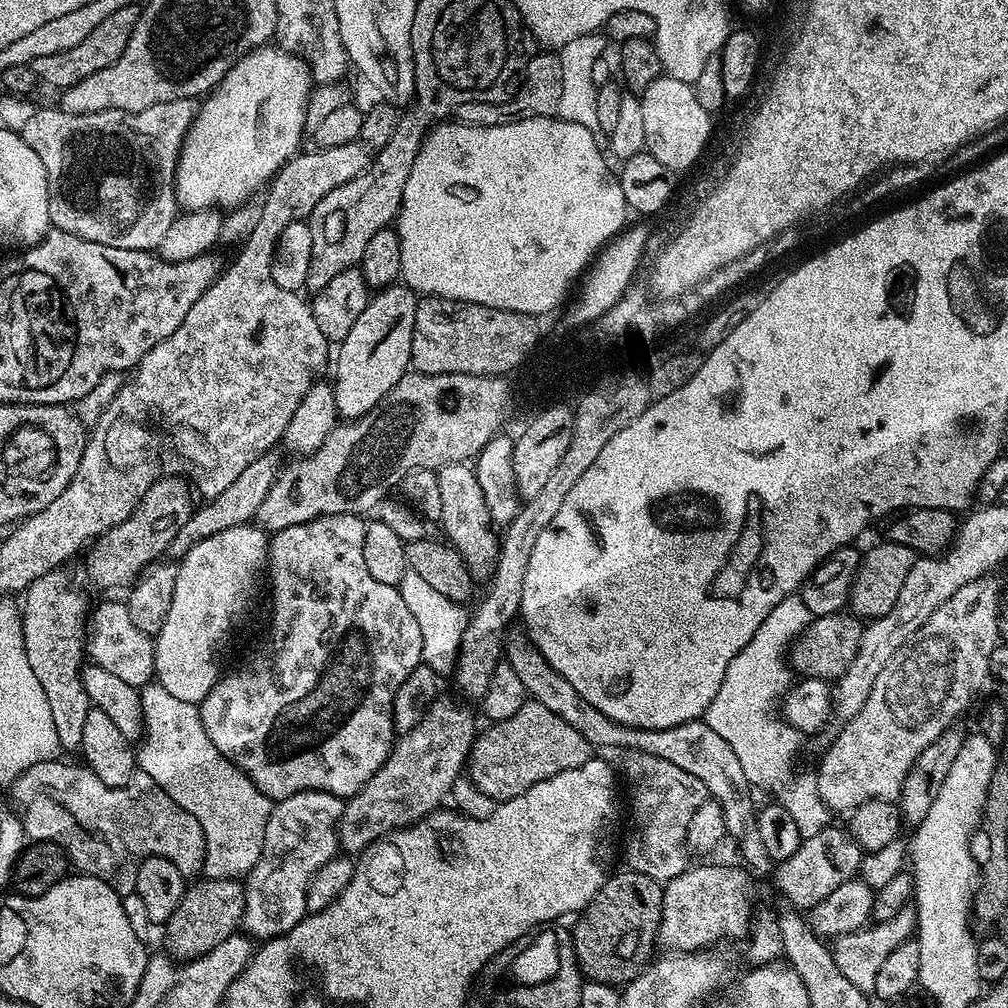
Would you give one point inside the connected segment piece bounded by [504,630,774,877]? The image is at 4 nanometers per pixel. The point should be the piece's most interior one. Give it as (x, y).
(696, 748)

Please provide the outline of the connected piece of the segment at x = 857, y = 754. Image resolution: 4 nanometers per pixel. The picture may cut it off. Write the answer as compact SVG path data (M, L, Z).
M985 574L976 580L966 582L966 586L962 586L962 590L958 590L958 594L954 594L946 603L938 606L938 610L934 610L934 614L930 614L930 618L918 629L916 635L908 643L902 645L898 654L894 654L894 658L890 658L890 662L886 662L882 674L878 674L878 679L874 681L874 690L870 690L870 698L866 698L862 710L858 710L858 714L854 714L854 718L850 718L841 727L844 729L833 738L832 745L825 750L824 757L820 760L820 769L816 768L814 772L818 794L825 806L833 813L837 814L837 812L844 811L844 813L847 813L849 810L857 808L859 804L865 804L871 800L899 801L902 782L906 778L910 766L914 766L914 758L918 758L918 754L922 754L922 750L926 750L926 746L930 746L930 742L934 742L934 738L938 738L938 734L942 734L942 730L946 730L950 725L957 723L961 719L960 715L967 710L968 703L975 698L976 691L984 683L989 683L990 654L994 654L997 644L1001 643L1002 640L1000 635L1002 597L1000 597L1000 584L994 577L995 575Z

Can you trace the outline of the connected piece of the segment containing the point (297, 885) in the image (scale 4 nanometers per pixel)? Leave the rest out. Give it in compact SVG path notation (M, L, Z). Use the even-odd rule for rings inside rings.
M299 792L285 800L273 803L272 813L266 822L262 854L255 866L243 877L244 923L243 931L249 937L271 938L284 936L309 915L307 910L307 888L322 866L325 866L338 852L338 825L344 813L345 801L329 792Z

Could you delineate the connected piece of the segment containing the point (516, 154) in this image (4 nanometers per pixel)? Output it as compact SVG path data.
M550 116L519 120L502 126L470 126L459 122L437 123L424 137L422 146L414 158L414 166L410 166L410 178L406 178L406 190L400 203L400 215L394 221L395 230L400 235L402 254L400 274L403 283L417 294L438 296L443 300L457 301L461 304L480 303L482 306L496 307L498 310L522 311L537 318L544 318L547 312L554 311L567 298L568 291L574 286L577 287L590 262L600 255L605 245L611 243L625 230L630 220L628 219L630 209L622 194L617 173L608 169L601 141L599 144L596 139L598 139L597 133L586 130L586 126L578 126L574 122Z

